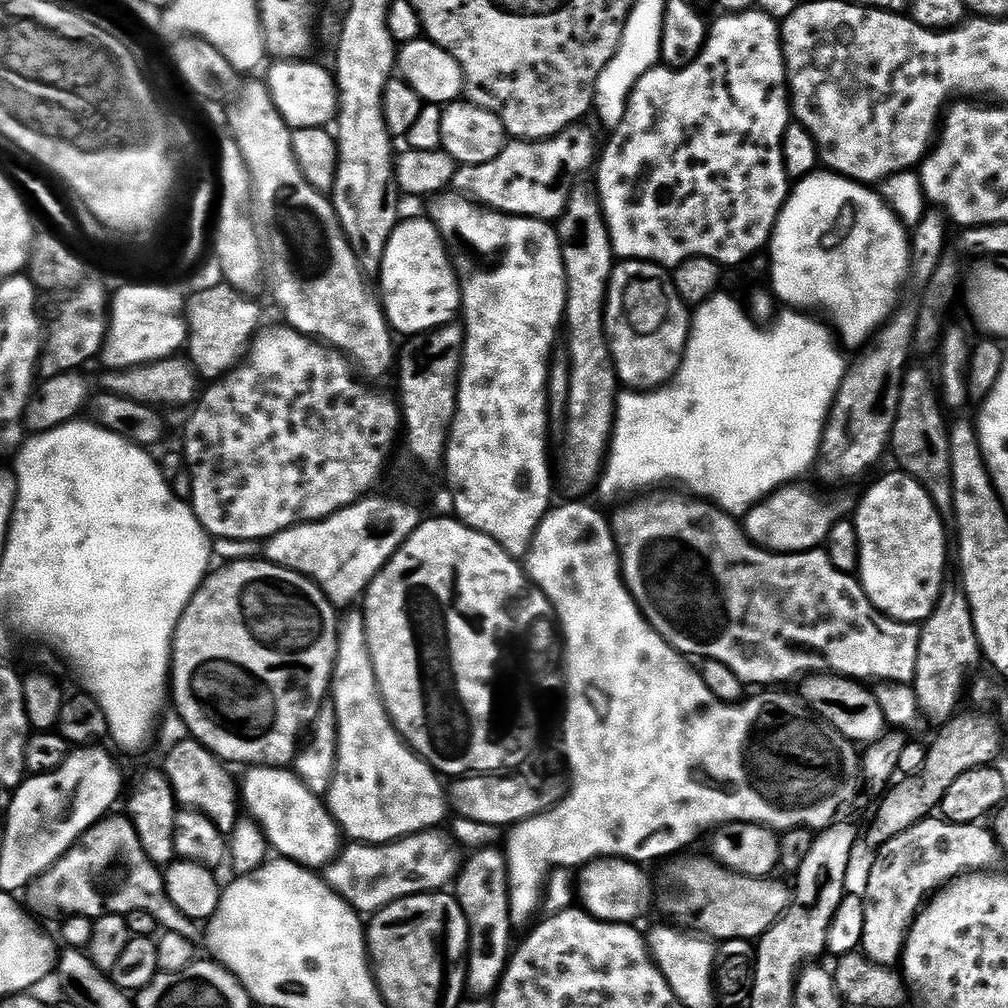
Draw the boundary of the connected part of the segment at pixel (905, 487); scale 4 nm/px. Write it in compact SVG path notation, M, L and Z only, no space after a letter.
M893 470L889 476L869 486L868 493L856 508L854 523L860 547L858 579L873 606L902 624L920 624L928 620L936 609L940 591L944 589L944 571L948 568L948 536L944 533L946 522L934 506L930 494L926 494L914 477Z

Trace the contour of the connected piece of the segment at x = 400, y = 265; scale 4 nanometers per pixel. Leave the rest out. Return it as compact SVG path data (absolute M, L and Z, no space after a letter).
M404 218L397 223L396 229L390 234L386 254L382 258L378 283L380 283L381 290L384 291L384 296L382 295L384 315L388 317L389 325L399 335L401 332L401 337L404 338L427 334L444 324L453 323L462 308L460 278L454 267L450 249L444 243L435 224L427 218L421 218L421 220Z

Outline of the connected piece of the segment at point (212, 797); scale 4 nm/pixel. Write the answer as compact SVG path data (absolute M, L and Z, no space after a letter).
M191 738L178 741L169 750L168 757L162 763L162 770L167 773L176 799L181 805L206 814L222 833L231 834L237 831L236 819L240 816L241 793L240 796L236 793L236 780L228 773L229 765L212 753L205 744L199 744Z

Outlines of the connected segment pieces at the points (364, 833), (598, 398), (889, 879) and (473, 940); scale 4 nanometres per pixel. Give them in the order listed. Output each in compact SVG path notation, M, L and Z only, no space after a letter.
M345 611L338 627L340 637L330 685L330 702L336 708L338 718L338 758L332 789L326 793L328 811L335 817L347 839L361 844L390 844L404 836L443 825L444 815L450 812L445 785L440 785L441 777L436 769L405 744L404 737L397 732L392 719L388 717L366 642L363 611Z
M580 191L573 193L567 211L558 221L564 276L568 280L566 336L568 332L569 346L566 354L572 362L568 411L562 421L564 445L560 448L558 488L568 498L587 497L584 495L601 483L612 428L616 425L616 401L622 392L604 329L604 304L608 300L608 283L614 267L612 239L595 191Z
M929 818L910 826L910 830L898 834L898 838L890 838L886 846L875 852L873 860L876 861L868 872L868 885L862 889L866 926L862 926L859 951L883 968L899 965L904 954L904 940L912 921L924 907L926 897L955 876L995 865L992 863L996 856L996 839L980 822L951 824L943 818Z
M499 847L484 848L467 857L454 881L454 895L462 906L468 923L468 982L467 991L476 996L491 997L500 987L500 979L508 969L514 951L510 918L510 886L508 859Z

